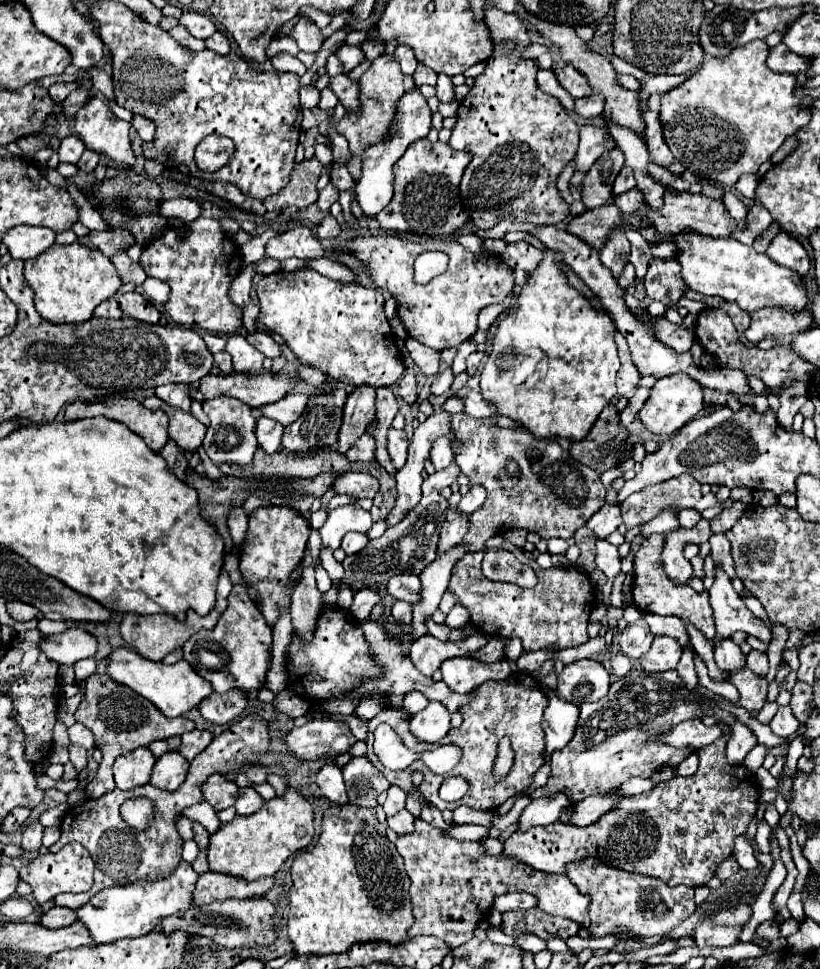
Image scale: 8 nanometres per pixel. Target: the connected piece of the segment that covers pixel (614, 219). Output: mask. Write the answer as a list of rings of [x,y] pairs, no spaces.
[[[611,203],[597,209],[587,209],[567,225],[567,231],[599,251],[603,247],[603,241],[607,239],[607,233],[611,233],[611,229],[615,227],[619,229],[623,221],[627,221],[629,229],[639,231],[639,215],[631,215],[629,219],[625,219]]]

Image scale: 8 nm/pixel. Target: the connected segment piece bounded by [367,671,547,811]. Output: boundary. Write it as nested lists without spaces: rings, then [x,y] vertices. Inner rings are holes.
[[[517,671],[513,673],[511,677],[503,679],[503,681],[485,681],[479,689],[475,689],[473,693],[473,699],[465,705],[459,707],[461,715],[463,715],[463,725],[459,729],[451,729],[443,741],[439,741],[439,745],[457,745],[461,747],[463,751],[463,757],[459,761],[459,765],[455,765],[449,773],[443,773],[443,775],[437,775],[433,773],[429,767],[425,767],[423,761],[415,761],[411,763],[407,769],[403,771],[389,771],[383,767],[383,763],[377,759],[375,751],[373,751],[373,731],[379,723],[387,723],[393,727],[393,731],[403,739],[403,745],[409,747],[411,751],[415,753],[423,753],[429,749],[429,745],[423,745],[419,741],[415,741],[415,737],[411,737],[411,733],[407,731],[407,725],[409,725],[409,719],[403,717],[403,713],[399,713],[397,709],[383,709],[377,717],[373,717],[369,721],[369,737],[367,737],[367,759],[377,765],[377,769],[387,777],[387,781],[391,785],[399,785],[403,791],[411,791],[413,789],[413,783],[411,783],[411,773],[413,771],[421,771],[423,773],[423,783],[417,787],[421,791],[421,795],[431,803],[435,805],[437,809],[455,809],[457,805],[467,805],[467,807],[473,807],[473,809],[483,809],[483,811],[493,811],[497,809],[501,803],[505,803],[509,797],[513,797],[515,793],[527,789],[533,781],[533,775],[537,773],[537,769],[545,763],[545,745],[543,745],[543,729],[541,729],[541,719],[543,719],[543,711],[547,707],[547,695],[543,693],[541,685],[537,683],[537,679],[529,673],[523,673],[523,671]],[[501,737],[509,737],[511,739],[511,745],[513,745],[513,751],[515,751],[515,763],[513,763],[513,769],[511,773],[501,781],[497,783],[491,775],[491,769],[493,769],[493,763],[495,763],[495,757],[497,757],[497,743]],[[447,777],[463,777],[467,783],[469,783],[469,791],[465,793],[463,799],[459,799],[457,803],[447,803],[439,797],[439,785],[443,783],[443,779]]]

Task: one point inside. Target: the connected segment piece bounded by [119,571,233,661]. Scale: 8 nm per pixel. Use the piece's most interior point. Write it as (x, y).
(153, 637)

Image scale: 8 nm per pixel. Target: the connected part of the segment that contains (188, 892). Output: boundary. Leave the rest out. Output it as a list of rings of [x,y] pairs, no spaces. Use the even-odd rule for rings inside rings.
[[[181,861],[177,869],[163,879],[155,879],[155,881],[143,879],[129,885],[107,887],[99,891],[97,895],[93,895],[89,903],[77,909],[79,921],[87,925],[87,929],[91,931],[97,943],[111,943],[111,941],[119,941],[127,937],[147,935],[159,927],[161,919],[193,907],[193,889],[195,889],[197,877],[199,875],[191,869],[191,865]]]

